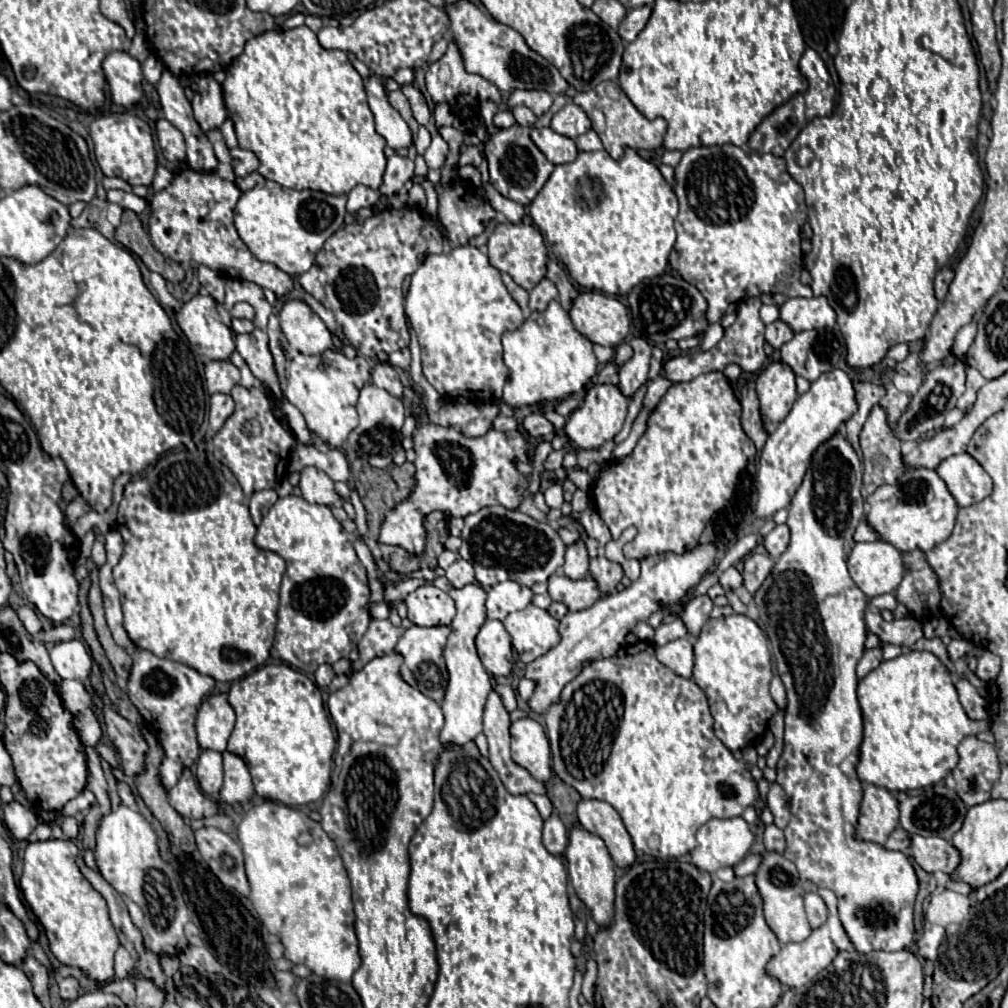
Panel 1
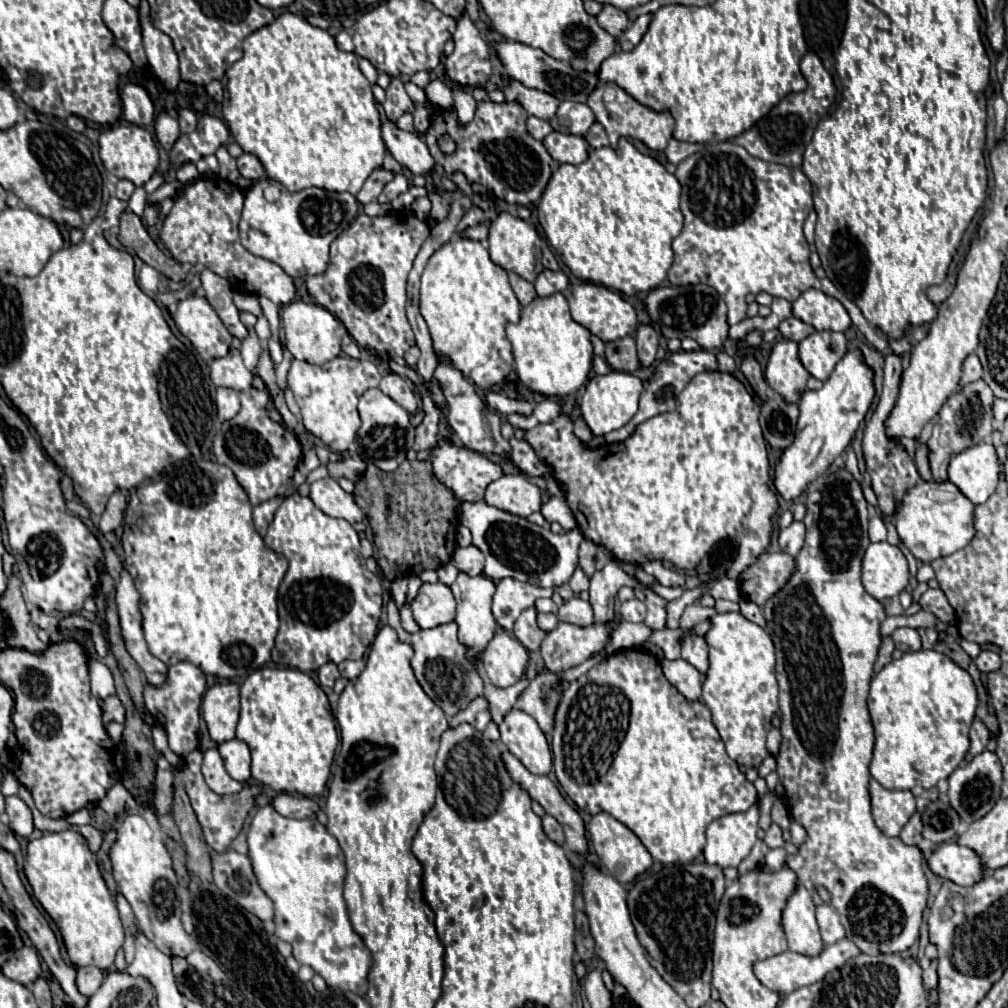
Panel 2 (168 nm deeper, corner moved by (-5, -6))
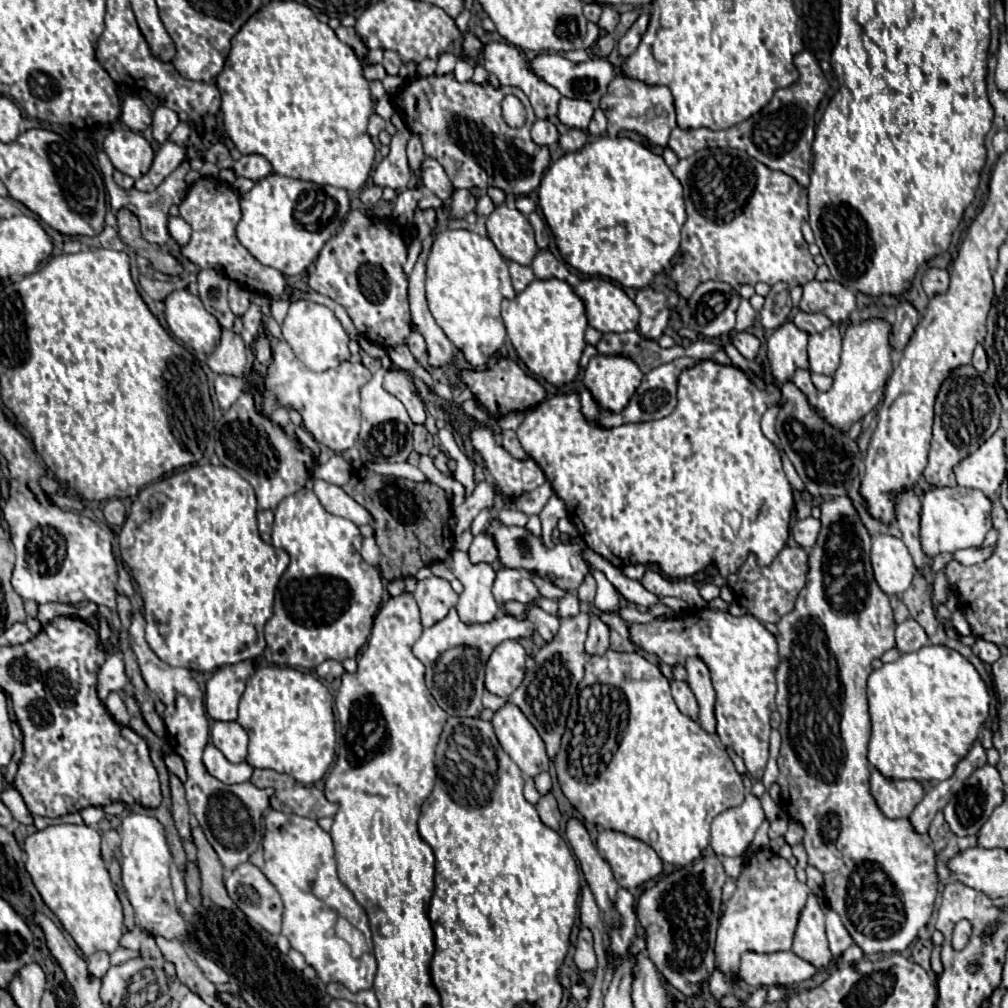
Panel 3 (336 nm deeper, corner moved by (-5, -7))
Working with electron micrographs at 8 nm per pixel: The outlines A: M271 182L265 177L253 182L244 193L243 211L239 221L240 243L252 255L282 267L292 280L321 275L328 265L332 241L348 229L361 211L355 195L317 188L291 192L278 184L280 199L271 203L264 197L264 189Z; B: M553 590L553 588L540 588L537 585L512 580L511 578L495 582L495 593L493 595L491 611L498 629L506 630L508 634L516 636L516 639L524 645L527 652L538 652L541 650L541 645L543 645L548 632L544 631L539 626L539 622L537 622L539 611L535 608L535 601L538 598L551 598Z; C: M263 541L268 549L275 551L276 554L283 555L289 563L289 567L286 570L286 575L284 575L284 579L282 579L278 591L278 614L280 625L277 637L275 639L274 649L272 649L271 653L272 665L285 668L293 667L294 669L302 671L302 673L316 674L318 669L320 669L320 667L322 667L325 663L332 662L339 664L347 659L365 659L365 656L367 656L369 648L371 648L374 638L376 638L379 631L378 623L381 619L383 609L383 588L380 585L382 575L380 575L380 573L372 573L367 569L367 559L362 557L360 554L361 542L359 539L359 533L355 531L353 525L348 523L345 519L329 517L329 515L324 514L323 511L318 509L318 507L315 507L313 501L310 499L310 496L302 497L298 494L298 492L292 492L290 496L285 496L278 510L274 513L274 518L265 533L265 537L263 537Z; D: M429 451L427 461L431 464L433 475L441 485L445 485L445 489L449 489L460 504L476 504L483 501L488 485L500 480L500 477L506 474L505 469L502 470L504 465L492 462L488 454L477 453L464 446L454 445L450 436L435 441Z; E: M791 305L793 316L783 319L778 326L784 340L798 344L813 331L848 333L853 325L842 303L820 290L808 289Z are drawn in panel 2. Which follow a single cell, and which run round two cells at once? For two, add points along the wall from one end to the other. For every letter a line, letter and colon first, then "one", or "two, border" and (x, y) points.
A: one
B: two, border (534, 607), (526, 608), (518, 616), (513, 623), (512, 633)
C: one
D: one
E: two, border (792, 316), (807, 323), (814, 330)

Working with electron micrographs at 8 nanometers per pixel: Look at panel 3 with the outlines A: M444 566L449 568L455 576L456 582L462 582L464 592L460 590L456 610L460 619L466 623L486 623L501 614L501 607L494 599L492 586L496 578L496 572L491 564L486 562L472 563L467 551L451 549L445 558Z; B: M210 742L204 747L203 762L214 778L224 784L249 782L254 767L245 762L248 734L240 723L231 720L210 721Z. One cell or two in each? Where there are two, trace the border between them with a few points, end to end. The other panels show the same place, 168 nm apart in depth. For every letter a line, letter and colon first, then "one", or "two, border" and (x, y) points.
A: one
B: two, border (210, 743), (231, 761), (244, 762)

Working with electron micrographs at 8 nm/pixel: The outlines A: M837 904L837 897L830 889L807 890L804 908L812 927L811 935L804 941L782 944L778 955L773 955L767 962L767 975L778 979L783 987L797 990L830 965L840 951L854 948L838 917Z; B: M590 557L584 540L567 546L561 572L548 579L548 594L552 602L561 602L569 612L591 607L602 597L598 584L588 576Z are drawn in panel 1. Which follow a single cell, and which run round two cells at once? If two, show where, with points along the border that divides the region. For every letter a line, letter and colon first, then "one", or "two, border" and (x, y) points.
A: two, border (815, 890), (825, 903), (828, 915), (820, 926), (812, 929)
B: two, border (560, 572), (573, 579), (588, 576)

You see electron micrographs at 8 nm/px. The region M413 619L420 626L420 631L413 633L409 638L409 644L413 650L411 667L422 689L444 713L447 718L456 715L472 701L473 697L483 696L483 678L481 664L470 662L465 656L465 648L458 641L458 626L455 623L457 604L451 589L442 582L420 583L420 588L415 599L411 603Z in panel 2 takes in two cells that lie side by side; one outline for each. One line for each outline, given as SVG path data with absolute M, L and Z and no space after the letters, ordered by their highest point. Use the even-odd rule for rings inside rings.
M440 581L434 584L421 582L411 606L411 614L420 630L455 622L456 601L451 589Z
M455 622L438 625L433 629L420 630L409 638L413 650L411 667L422 689L447 718L456 715L472 701L473 697L483 696L481 664L470 662L465 656L465 648L458 641L458 626Z

